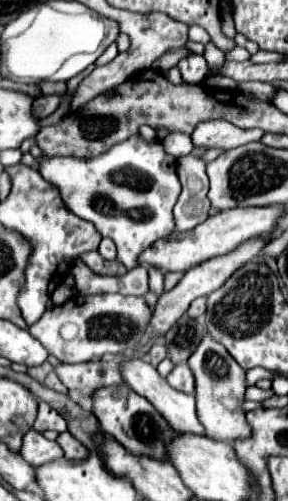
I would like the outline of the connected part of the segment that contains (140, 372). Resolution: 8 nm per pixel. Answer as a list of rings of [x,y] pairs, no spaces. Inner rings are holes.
[[[131,359],[131,361],[123,361],[121,363],[121,377],[125,379],[125,383],[141,397],[145,397],[165,419],[167,423],[175,429],[175,431],[189,431],[189,433],[197,433],[197,435],[203,435],[203,425],[199,423],[197,419],[197,413],[195,413],[195,397],[193,395],[185,395],[181,391],[175,391],[165,377],[161,377],[157,373],[157,369],[149,363],[149,361],[143,361],[143,359]]]

